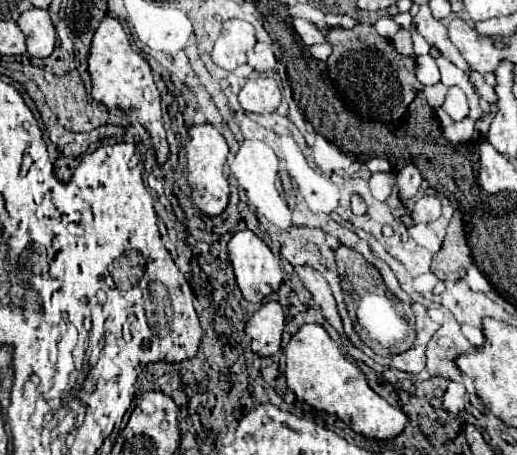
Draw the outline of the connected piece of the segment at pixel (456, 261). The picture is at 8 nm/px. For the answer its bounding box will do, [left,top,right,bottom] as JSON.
[431,211,473,281]

